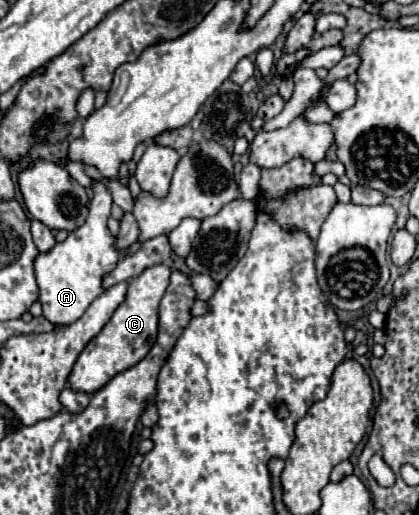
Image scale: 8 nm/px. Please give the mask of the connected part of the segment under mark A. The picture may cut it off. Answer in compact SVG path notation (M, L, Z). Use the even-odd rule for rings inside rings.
M93 179L93 193L95 197L91 201L87 221L79 229L71 231L65 241L55 243L55 247L47 253L39 253L33 261L43 315L55 325L71 325L77 321L91 301L103 293L101 277L119 261L119 253L113 247L113 235L107 227L113 199L101 179Z

